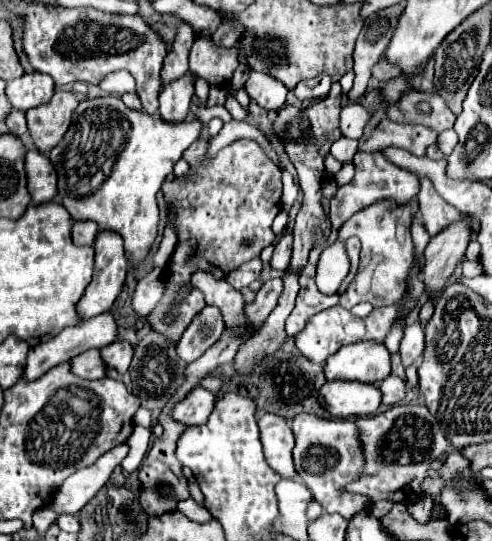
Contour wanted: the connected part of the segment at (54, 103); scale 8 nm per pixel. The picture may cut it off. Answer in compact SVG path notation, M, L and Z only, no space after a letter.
M58 91L50 99L50 103L26 111L28 131L38 151L48 155L50 149L58 145L58 141L70 127L72 113L78 107L78 103L80 99L74 93Z

